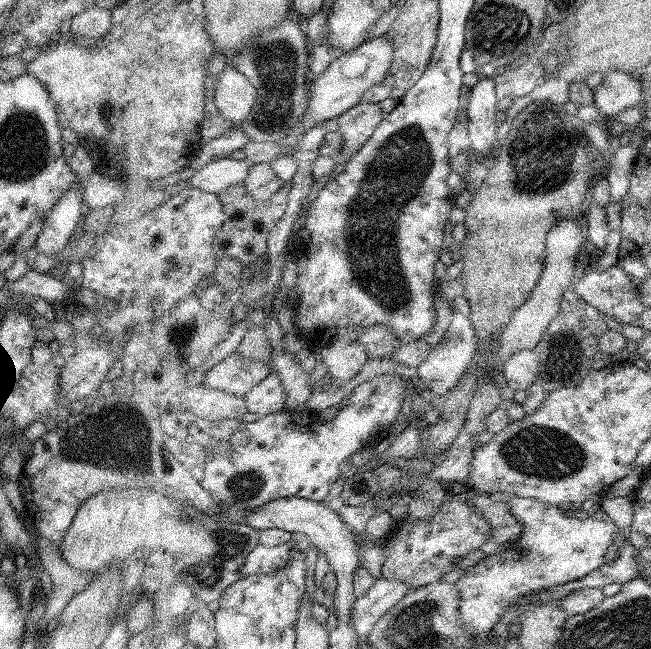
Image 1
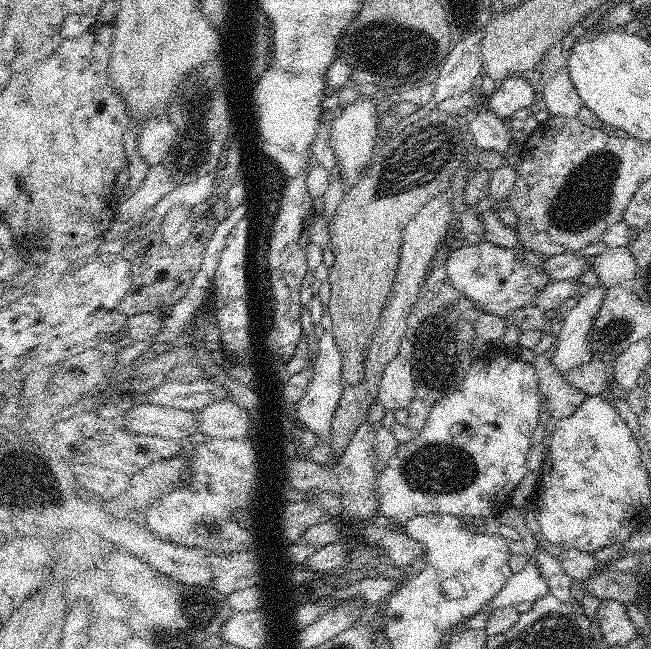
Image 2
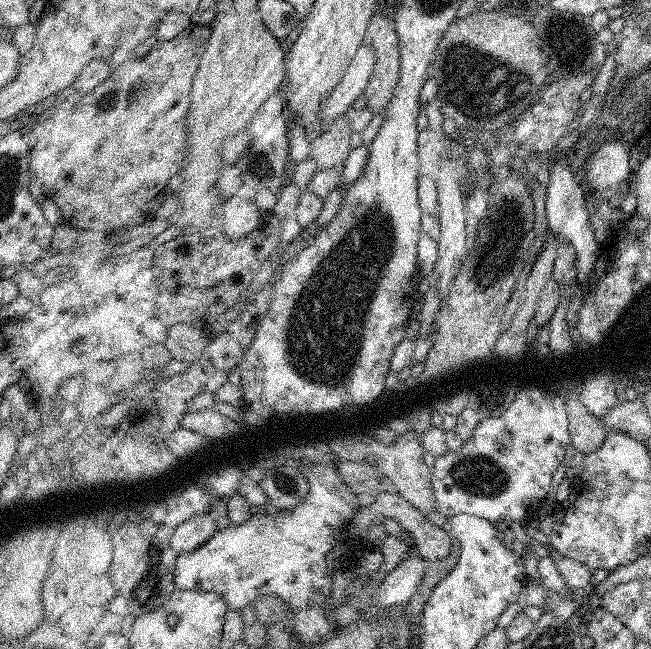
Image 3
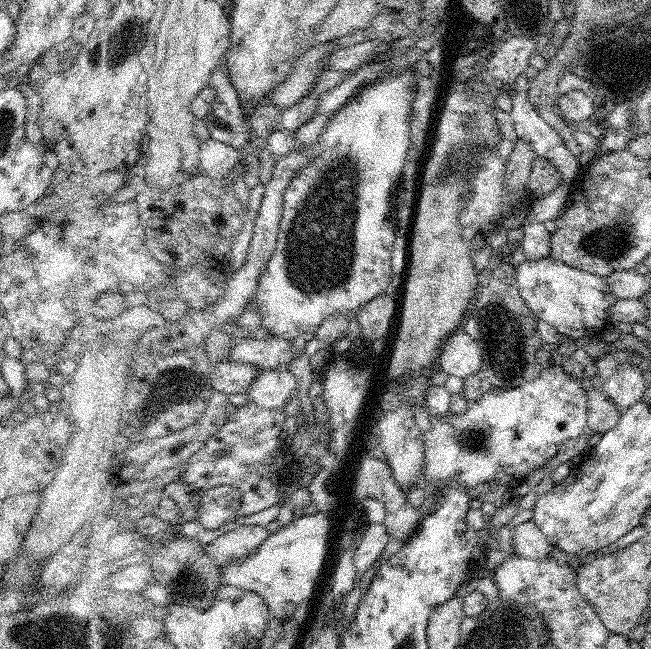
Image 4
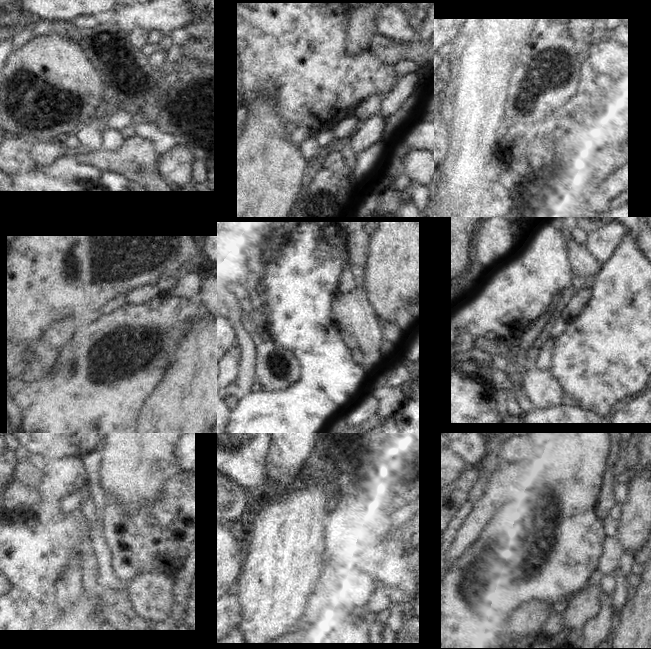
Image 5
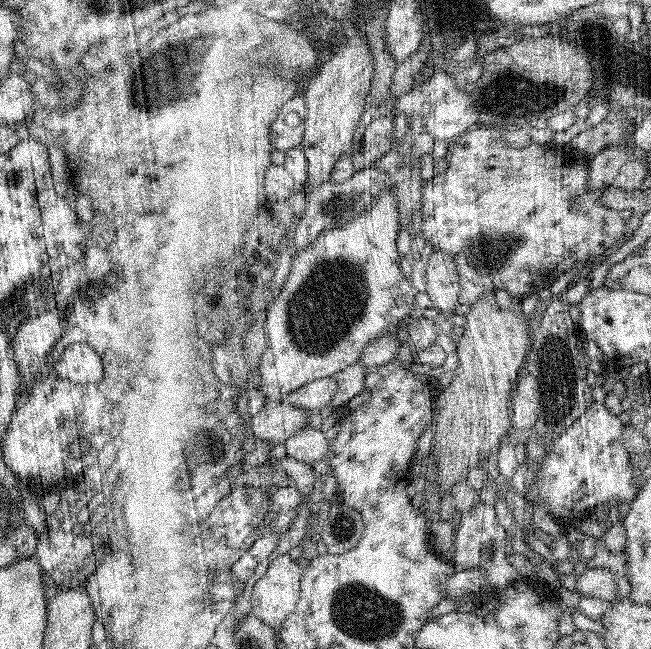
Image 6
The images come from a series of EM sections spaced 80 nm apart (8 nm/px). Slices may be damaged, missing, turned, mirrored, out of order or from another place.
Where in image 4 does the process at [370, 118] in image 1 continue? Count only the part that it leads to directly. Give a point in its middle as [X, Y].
[289, 93]

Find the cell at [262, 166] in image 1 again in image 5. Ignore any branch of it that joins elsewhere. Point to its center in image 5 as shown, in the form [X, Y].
[445, 466]

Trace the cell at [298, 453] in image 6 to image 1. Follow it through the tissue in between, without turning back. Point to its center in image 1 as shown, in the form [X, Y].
[268, 399]

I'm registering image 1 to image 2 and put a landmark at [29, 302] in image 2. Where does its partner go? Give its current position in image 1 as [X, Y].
[117, 239]

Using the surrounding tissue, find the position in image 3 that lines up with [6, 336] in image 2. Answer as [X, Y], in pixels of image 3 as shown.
[53, 322]

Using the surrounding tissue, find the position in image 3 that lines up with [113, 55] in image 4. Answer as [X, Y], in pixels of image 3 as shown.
[136, 96]

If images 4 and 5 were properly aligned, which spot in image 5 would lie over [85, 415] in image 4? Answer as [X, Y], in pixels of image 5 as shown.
[469, 98]

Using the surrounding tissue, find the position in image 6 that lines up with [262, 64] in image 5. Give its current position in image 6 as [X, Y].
[476, 239]

